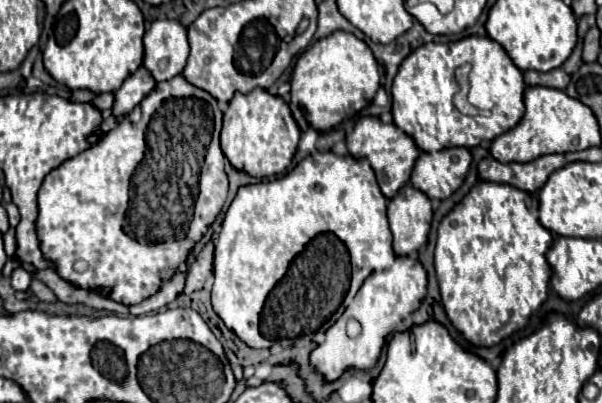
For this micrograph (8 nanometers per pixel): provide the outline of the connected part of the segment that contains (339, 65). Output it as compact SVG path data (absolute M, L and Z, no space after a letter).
M337 31L323 37L307 47L293 69L291 79L291 99L299 103L305 111L307 121L317 131L327 131L343 121L347 115L355 115L357 97L363 93L363 107L371 103L375 91L379 89L379 65L365 41L357 39L353 33Z

